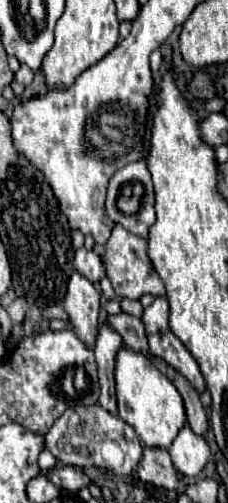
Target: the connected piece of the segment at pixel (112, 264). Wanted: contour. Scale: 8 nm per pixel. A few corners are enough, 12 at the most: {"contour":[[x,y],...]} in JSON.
{"contour":[[115,225],[103,263],[119,299],[165,295],[147,239]]}

